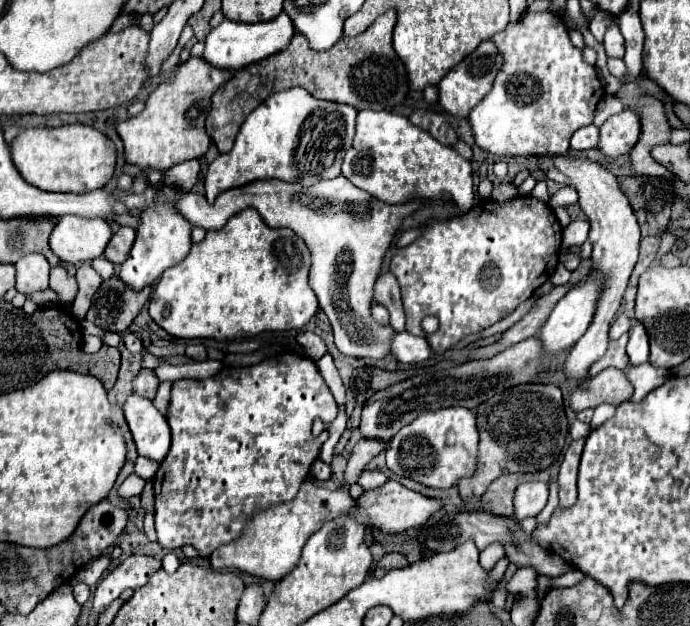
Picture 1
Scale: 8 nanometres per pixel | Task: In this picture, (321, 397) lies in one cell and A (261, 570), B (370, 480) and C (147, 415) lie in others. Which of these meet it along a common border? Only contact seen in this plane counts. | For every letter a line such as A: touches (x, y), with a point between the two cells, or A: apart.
A: touches (254, 516)
B: apart
C: touches (170, 437)

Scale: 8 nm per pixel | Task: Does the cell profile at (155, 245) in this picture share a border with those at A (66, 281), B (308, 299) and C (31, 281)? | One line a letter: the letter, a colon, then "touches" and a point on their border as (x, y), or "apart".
A: apart
B: touches (172, 266)
C: apart

